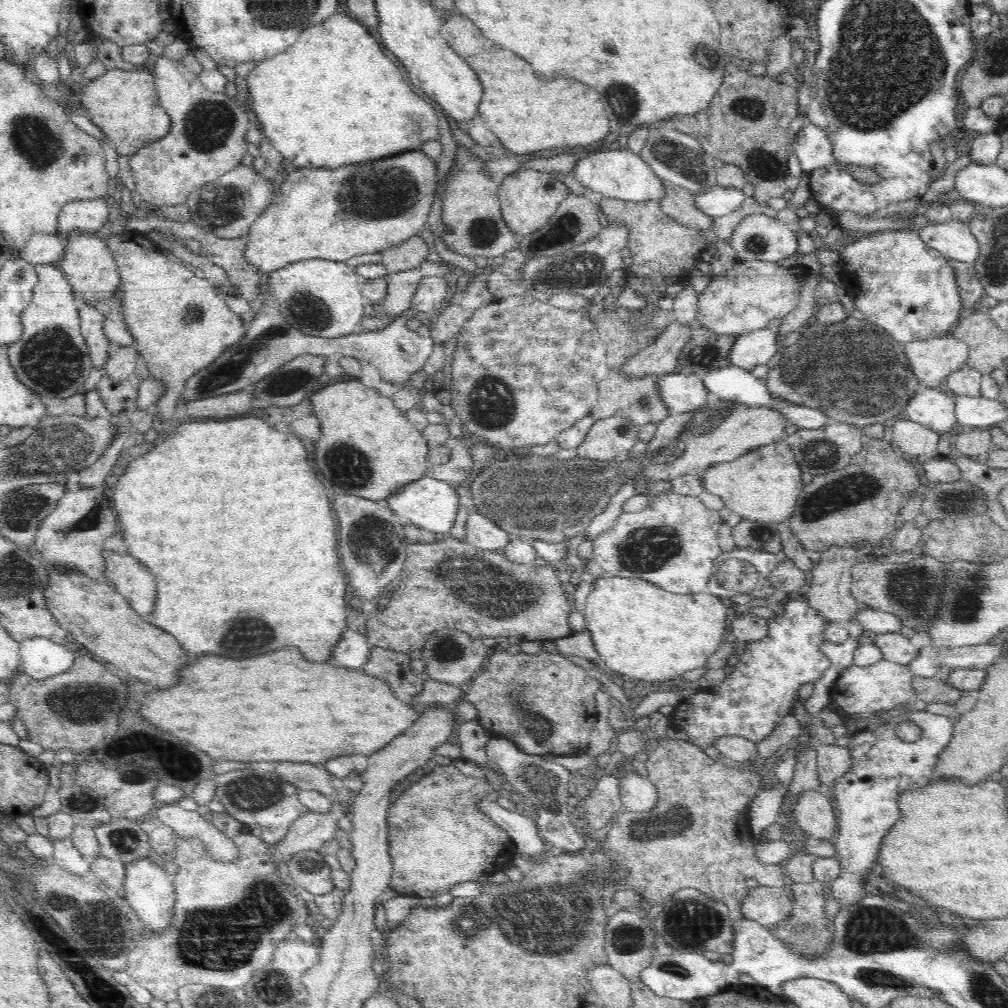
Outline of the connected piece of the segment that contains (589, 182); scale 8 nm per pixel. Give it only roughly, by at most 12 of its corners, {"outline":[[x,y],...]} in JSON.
{"outline":[[592,152],[574,167],[583,187],[659,200],[664,182],[639,153]]}

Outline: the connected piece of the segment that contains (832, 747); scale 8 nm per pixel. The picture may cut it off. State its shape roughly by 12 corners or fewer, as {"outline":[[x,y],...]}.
{"outline":[[820,744],[815,750],[819,781],[829,791],[848,772],[846,746]]}

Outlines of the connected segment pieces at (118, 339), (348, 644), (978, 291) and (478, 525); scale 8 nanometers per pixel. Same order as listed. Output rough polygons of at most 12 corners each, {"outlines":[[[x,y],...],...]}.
{"outlines":[[[119,295],[95,307],[105,316],[103,335],[115,348],[132,346]],[[346,628],[328,664],[356,668],[368,662],[366,635]],[[948,259],[965,313],[986,296],[972,263]],[[478,512],[469,513],[464,540],[502,550],[508,533]]]}

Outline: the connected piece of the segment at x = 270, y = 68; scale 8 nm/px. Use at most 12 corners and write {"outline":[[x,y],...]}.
{"outline":[[335,12],[246,79],[298,169],[440,136],[366,26]]}

